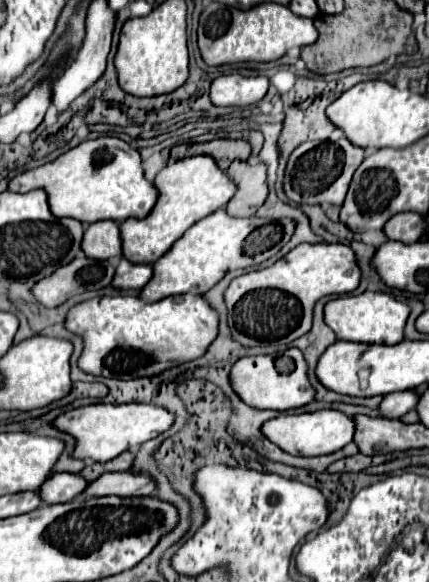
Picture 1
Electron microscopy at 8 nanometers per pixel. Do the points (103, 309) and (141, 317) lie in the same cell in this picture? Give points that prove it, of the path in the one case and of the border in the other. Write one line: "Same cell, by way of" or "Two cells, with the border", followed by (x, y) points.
Same cell, by way of (110, 317), (119, 322)

